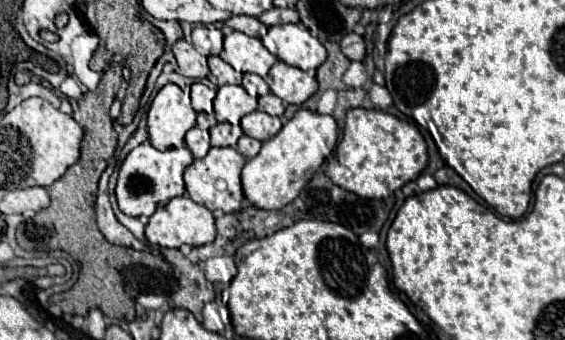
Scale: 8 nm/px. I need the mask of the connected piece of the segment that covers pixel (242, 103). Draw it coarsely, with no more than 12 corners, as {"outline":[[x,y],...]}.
{"outline":[[220,86],[216,120],[240,132],[240,118],[254,112],[256,100],[242,86]]}

